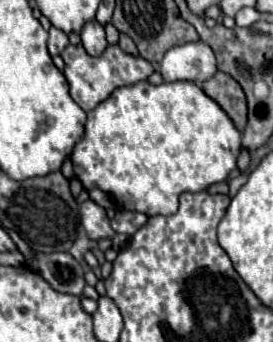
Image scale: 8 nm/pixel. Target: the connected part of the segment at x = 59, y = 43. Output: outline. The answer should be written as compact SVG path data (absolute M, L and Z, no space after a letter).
M50 28L50 38L48 38L48 52L50 52L50 56L58 56L58 54L62 54L62 50L68 46L68 36L62 32L62 30L58 30L58 28Z

